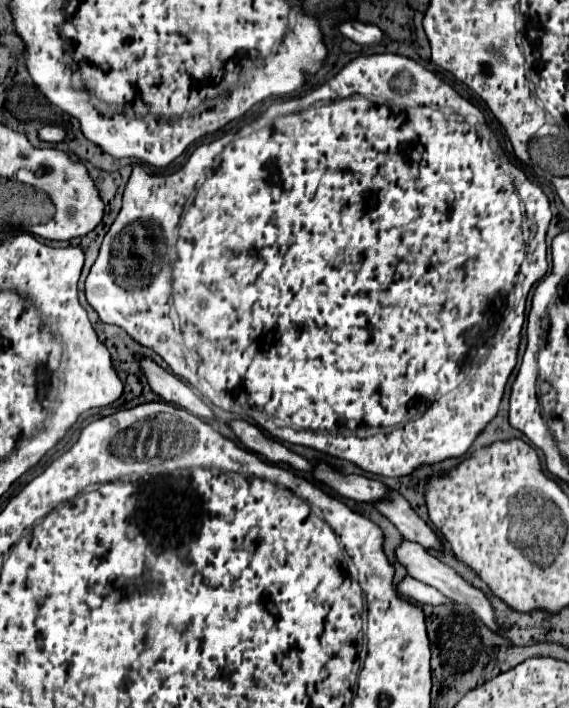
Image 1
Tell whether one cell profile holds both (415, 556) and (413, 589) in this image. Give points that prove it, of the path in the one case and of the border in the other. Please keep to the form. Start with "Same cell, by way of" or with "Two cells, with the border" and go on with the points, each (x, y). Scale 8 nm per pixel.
Two cells, with the border (408, 574), (427, 585), (432, 585), (443, 593), (445, 597), (452, 599), (452, 602)

